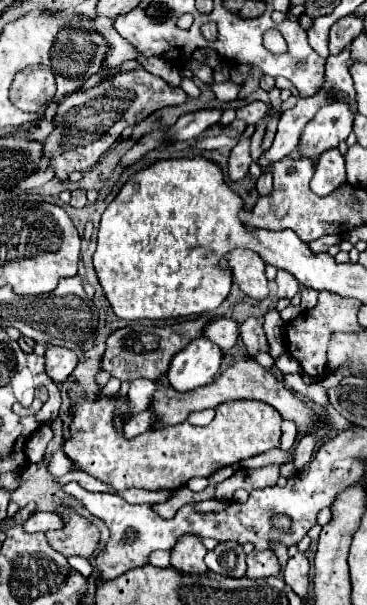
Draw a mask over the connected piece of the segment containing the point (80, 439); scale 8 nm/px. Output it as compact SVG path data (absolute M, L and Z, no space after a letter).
M113 394L79 404L73 412L71 436L63 442L63 452L79 470L99 478L117 492L127 488L179 490L195 476L207 478L219 468L237 464L271 448L279 448L283 422L279 412L263 402L231 400L215 408L215 418L209 426L201 428L181 422L175 426L149 430L127 440L123 432L117 432L115 420L107 418L107 414L119 414L121 424L129 422L129 400Z

